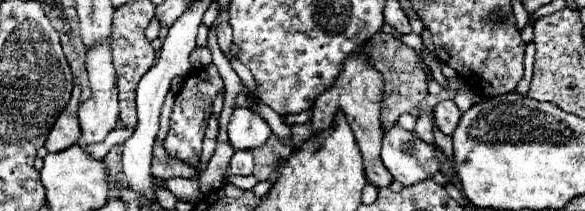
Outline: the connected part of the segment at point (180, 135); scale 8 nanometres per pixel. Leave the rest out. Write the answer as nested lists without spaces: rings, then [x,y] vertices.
[[[214,64],[200,66],[184,78],[184,84],[182,84],[180,92],[176,94],[174,110],[170,116],[170,130],[168,130],[168,136],[162,144],[170,156],[184,160],[186,164],[198,164],[200,162],[202,140],[204,140],[204,134],[208,128],[208,120],[212,116],[212,104],[214,104],[214,98],[222,92],[224,92],[224,80],[218,74],[218,68]]]

